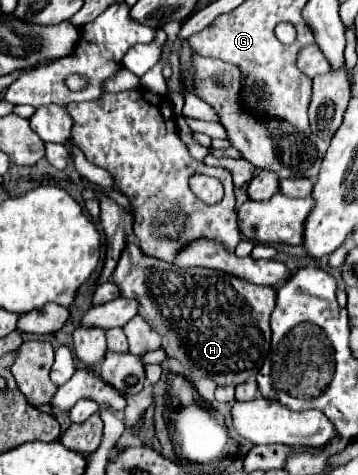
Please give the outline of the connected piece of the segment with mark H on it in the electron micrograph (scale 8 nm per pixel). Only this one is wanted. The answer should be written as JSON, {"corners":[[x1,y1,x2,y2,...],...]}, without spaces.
{"corners":[[131,242,127,244,127,248,119,258,119,264,113,272,113,282,121,286,121,296,135,298,139,302,139,314,161,334,163,348,169,354,169,358,179,360,191,372,191,380,207,376,217,386,243,384,259,372,261,362,269,354,271,346,269,318,277,298,277,292,271,286,257,286,245,282,243,278,225,274,221,270,179,268,171,262,163,262,159,258,143,254,139,244]]}

